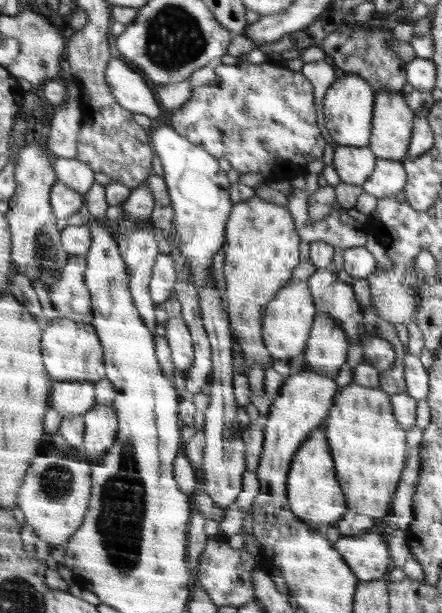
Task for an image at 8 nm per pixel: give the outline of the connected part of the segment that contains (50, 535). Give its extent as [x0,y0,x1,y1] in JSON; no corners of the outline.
[17,449,92,546]

